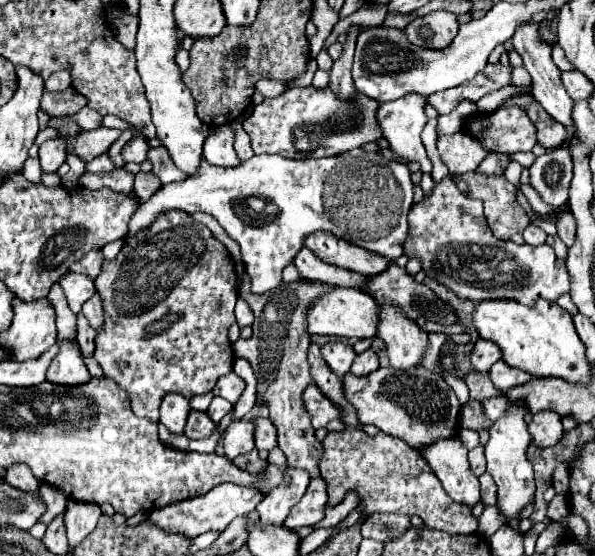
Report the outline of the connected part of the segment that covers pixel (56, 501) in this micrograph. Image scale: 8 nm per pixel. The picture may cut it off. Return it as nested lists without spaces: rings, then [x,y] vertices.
[[[44,482],[41,484],[39,491],[47,503],[47,512],[39,518],[38,522],[47,525],[55,516],[65,511],[68,499],[62,490]]]

